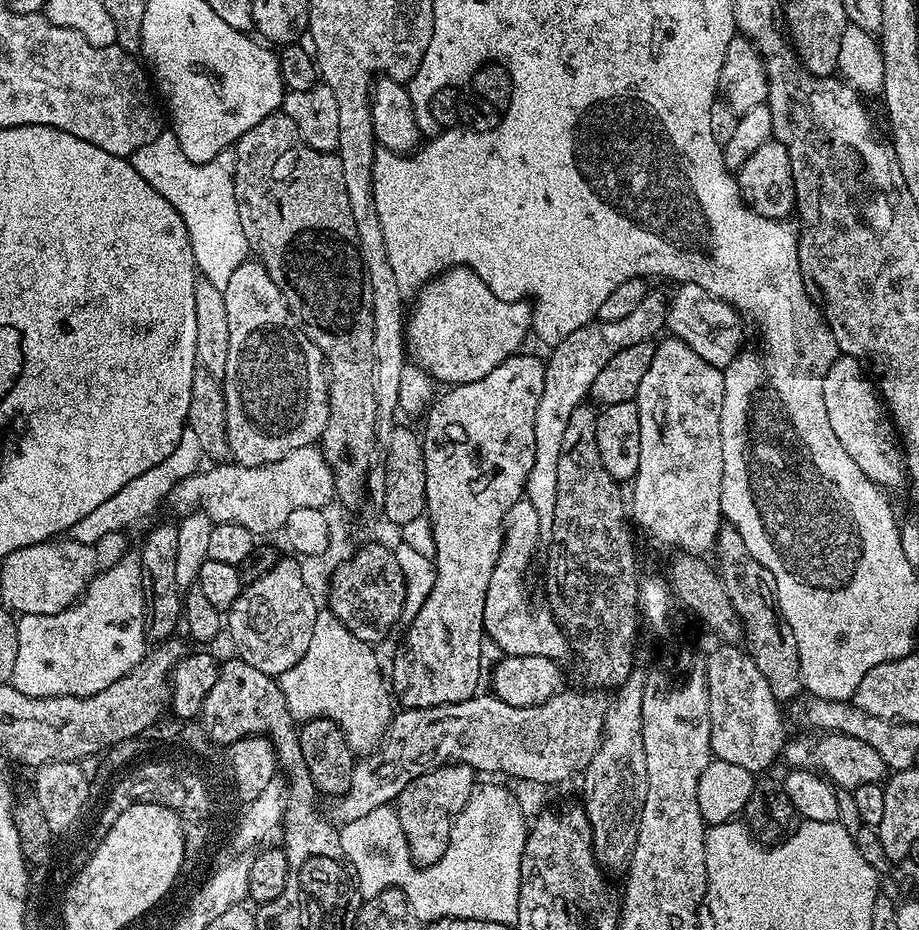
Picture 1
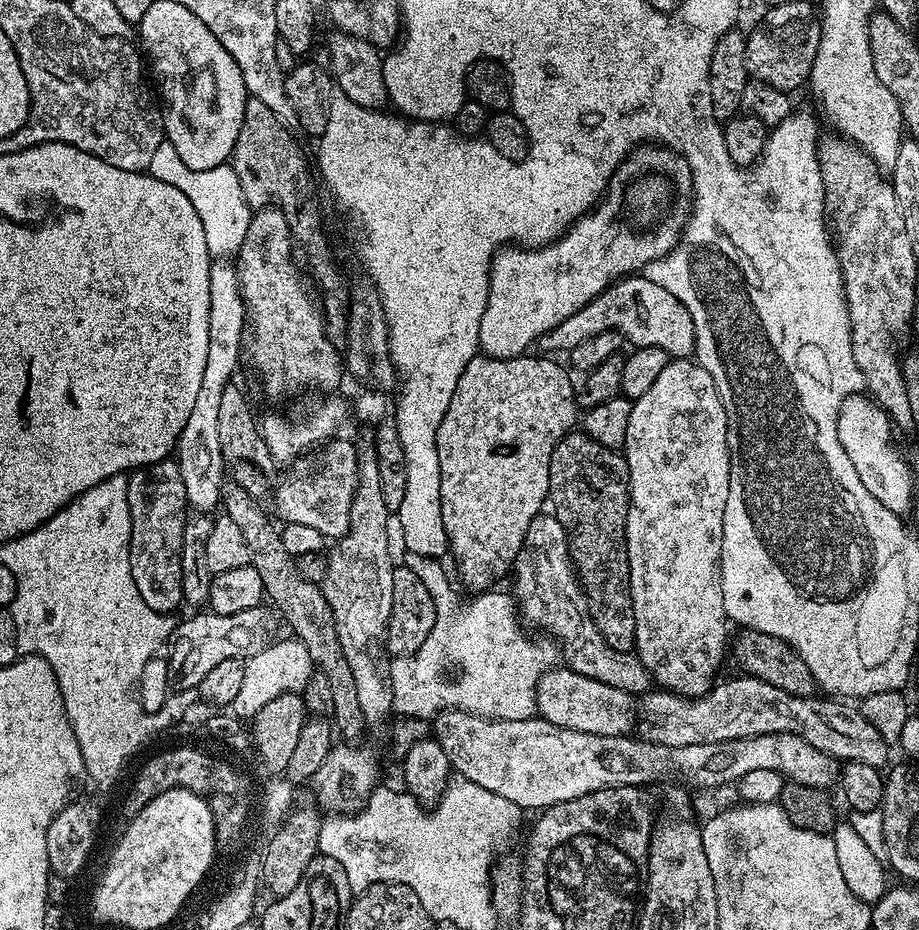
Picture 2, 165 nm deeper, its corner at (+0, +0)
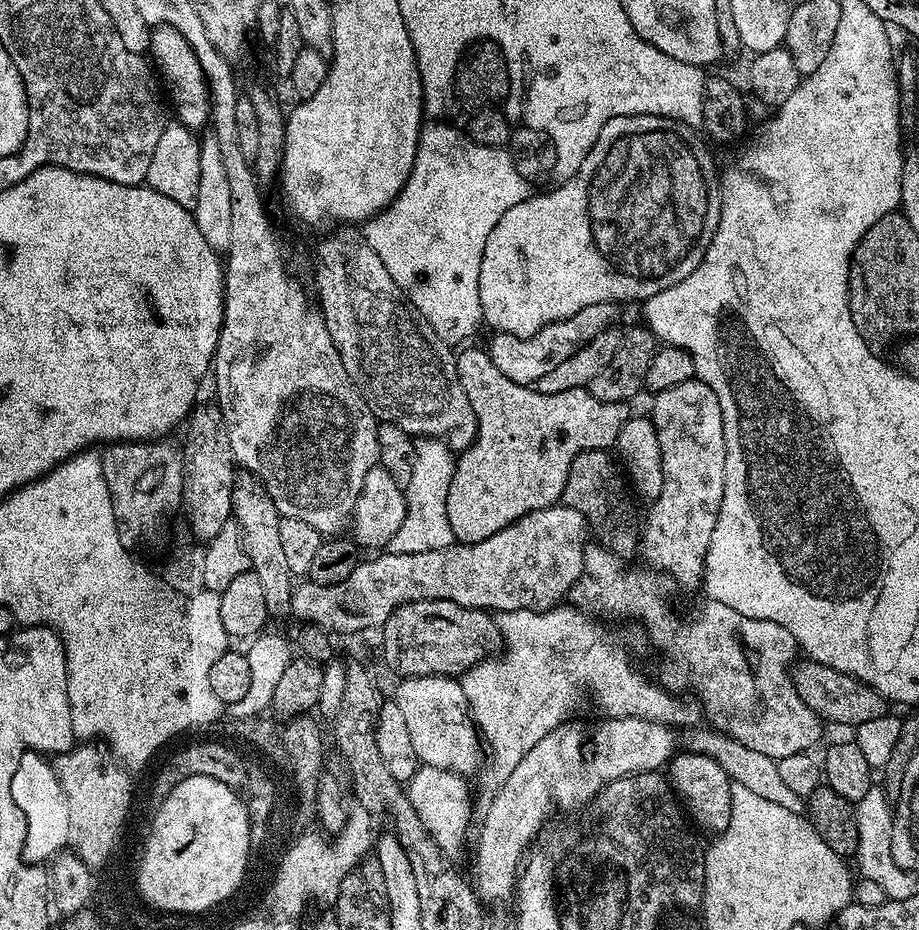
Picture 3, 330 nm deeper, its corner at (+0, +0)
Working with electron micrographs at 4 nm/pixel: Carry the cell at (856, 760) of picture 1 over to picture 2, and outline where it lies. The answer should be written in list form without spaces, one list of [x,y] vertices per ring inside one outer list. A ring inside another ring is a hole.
[[[449,708],[447,712],[441,712],[434,720],[434,739],[440,743],[442,750],[446,754],[446,758],[452,764],[453,773],[457,776],[464,776],[473,786],[482,786],[486,790],[491,790],[493,794],[500,795],[503,800],[514,802],[522,810],[528,808],[536,808],[535,810],[543,810],[554,806],[558,802],[570,802],[574,798],[582,798],[582,794],[590,794],[594,790],[602,790],[603,788],[621,788],[622,786],[630,786],[631,788],[639,788],[641,786],[653,786],[652,784],[664,784],[667,780],[676,780],[681,785],[692,788],[720,788],[723,784],[728,786],[735,785],[736,781],[742,778],[742,774],[751,774],[754,770],[774,770],[779,776],[783,776],[785,781],[801,784],[802,786],[814,786],[815,788],[831,789],[837,783],[840,775],[841,765],[830,754],[826,754],[822,750],[818,750],[814,746],[810,746],[810,742],[806,742],[802,738],[798,738],[794,734],[764,734],[755,736],[754,738],[738,738],[730,742],[710,742],[709,744],[691,744],[690,746],[662,746],[661,744],[651,744],[645,740],[637,738],[635,735],[626,736],[599,736],[598,734],[586,734],[582,730],[566,730],[562,726],[554,726],[550,722],[533,718],[531,720],[492,720],[488,716],[476,716],[472,712],[463,712],[457,708]]]

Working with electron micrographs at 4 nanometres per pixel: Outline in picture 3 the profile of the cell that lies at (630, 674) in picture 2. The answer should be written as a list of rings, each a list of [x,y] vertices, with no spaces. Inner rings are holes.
[[[585,543],[584,569],[579,582],[572,587],[571,603],[597,618],[617,616],[620,620],[644,620],[645,630],[660,651],[660,661],[656,664],[660,671],[659,683],[680,694],[689,688],[697,696],[695,699],[706,720],[709,720],[707,723],[715,731],[775,761],[812,750],[826,724],[818,714],[814,714],[814,710],[810,710],[810,706],[806,706],[806,702],[802,702],[802,698],[798,698],[798,692],[794,690],[790,665],[797,659],[798,645],[794,634],[790,634],[786,626],[778,626],[778,622],[762,618],[746,618],[746,614],[738,614],[738,610],[711,598],[705,599],[701,608],[694,609],[689,620],[683,620],[664,597],[665,581],[655,571],[644,566],[628,567],[632,566],[626,566],[625,561],[600,543]]]

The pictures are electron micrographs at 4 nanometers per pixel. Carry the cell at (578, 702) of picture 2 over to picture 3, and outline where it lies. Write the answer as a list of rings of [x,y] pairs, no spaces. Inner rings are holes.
[[[688,726],[683,729],[683,732],[683,751],[705,755],[706,758],[716,760],[718,766],[725,771],[725,774],[731,780],[731,783],[746,786],[753,794],[759,794],[770,802],[778,802],[778,806],[786,806],[786,810],[791,812],[803,813],[805,811],[805,797],[794,794],[794,790],[790,790],[790,786],[786,786],[786,782],[778,774],[776,761],[766,758],[766,754],[758,754],[754,750],[742,746],[742,742],[738,742],[734,738],[725,736],[724,733],[711,730],[706,726]]]

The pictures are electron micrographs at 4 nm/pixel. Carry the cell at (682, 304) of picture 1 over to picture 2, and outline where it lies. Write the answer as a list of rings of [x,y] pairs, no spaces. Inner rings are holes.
[[[643,274],[623,277],[610,285],[601,296],[596,296],[578,314],[570,314],[566,322],[554,326],[538,341],[538,348],[544,354],[564,352],[571,354],[582,342],[603,332],[620,332],[625,341],[636,348],[657,348],[666,350],[669,358],[688,358],[693,355],[692,315],[658,282],[650,282]]]

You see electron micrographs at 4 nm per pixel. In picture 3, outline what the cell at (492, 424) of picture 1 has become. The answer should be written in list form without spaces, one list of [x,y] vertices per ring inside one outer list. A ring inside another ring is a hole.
[[[461,347],[455,353],[458,378],[476,419],[476,437],[469,448],[456,456],[454,478],[446,496],[446,516],[455,539],[462,544],[473,544],[498,534],[500,527],[510,526],[525,512],[550,508],[561,503],[568,481],[568,467],[583,452],[608,450],[615,445],[620,428],[630,419],[629,405],[594,398],[587,388],[566,390],[564,394],[542,394],[535,387],[510,382],[498,366],[486,355],[485,349]]]

